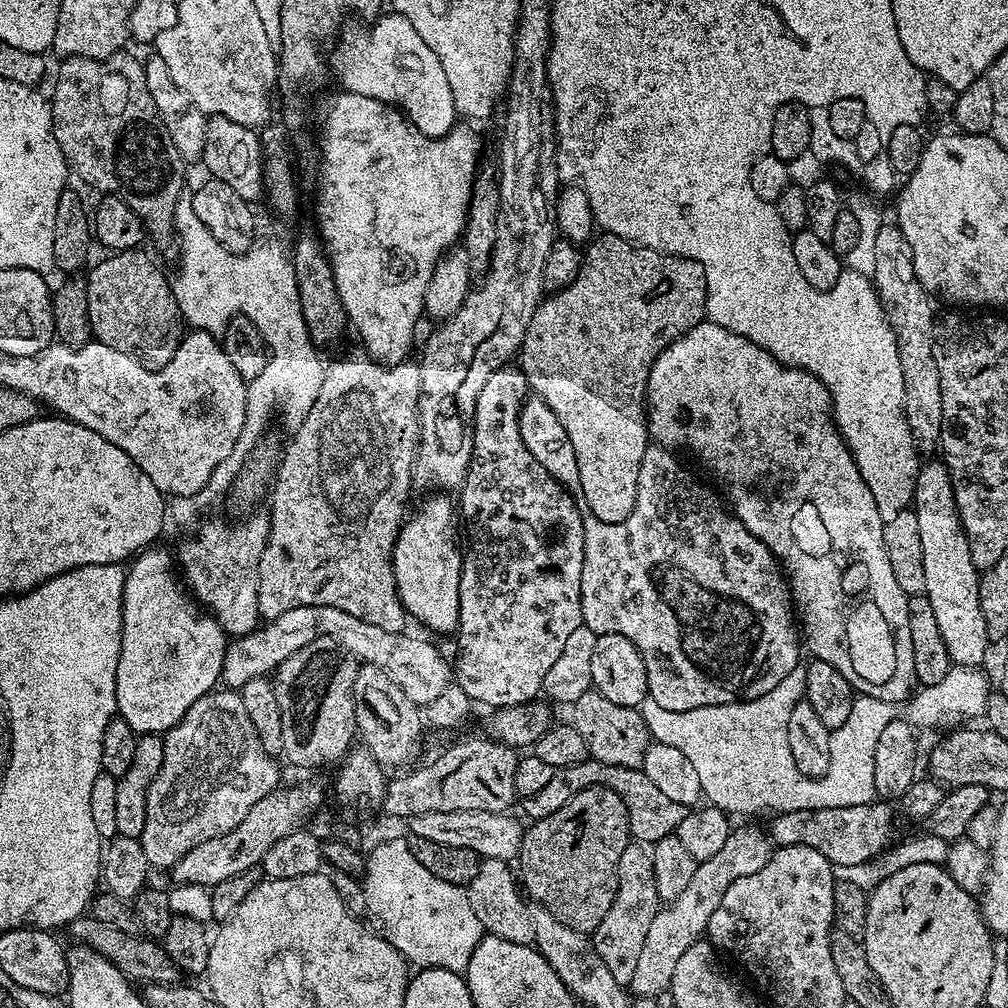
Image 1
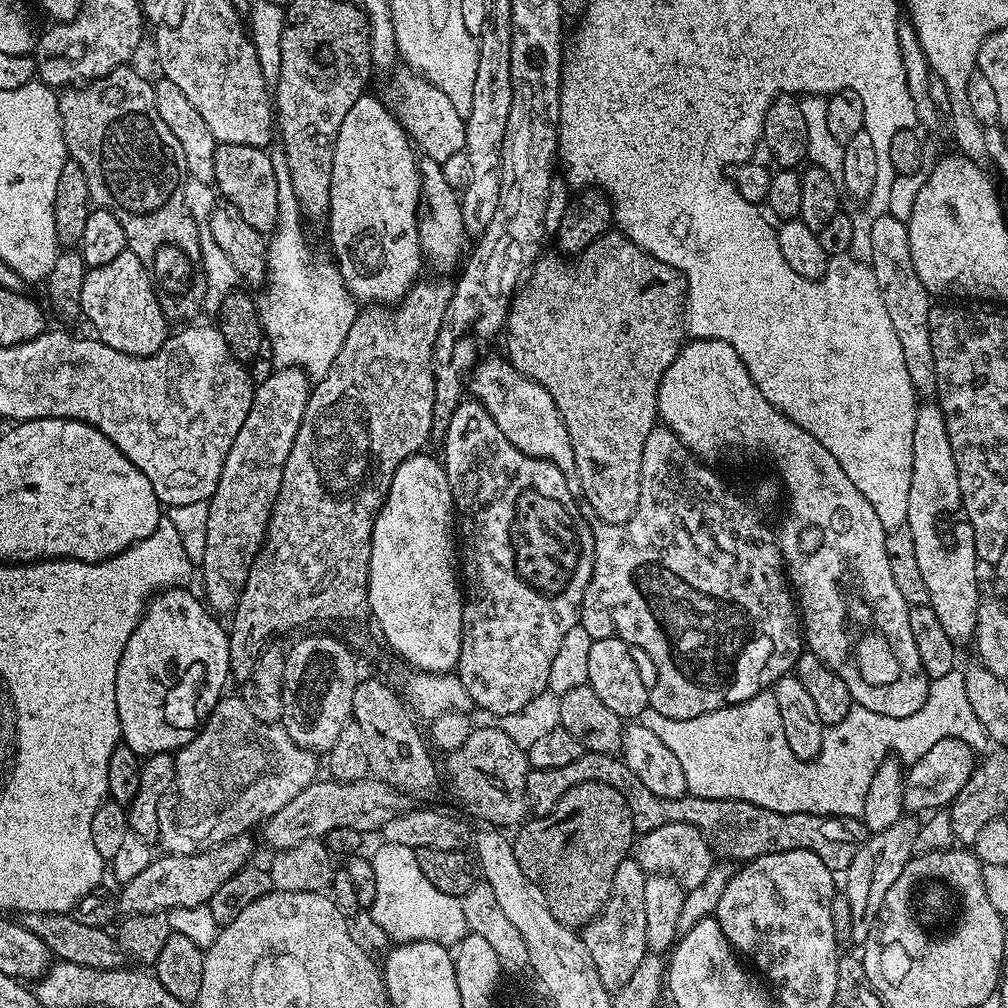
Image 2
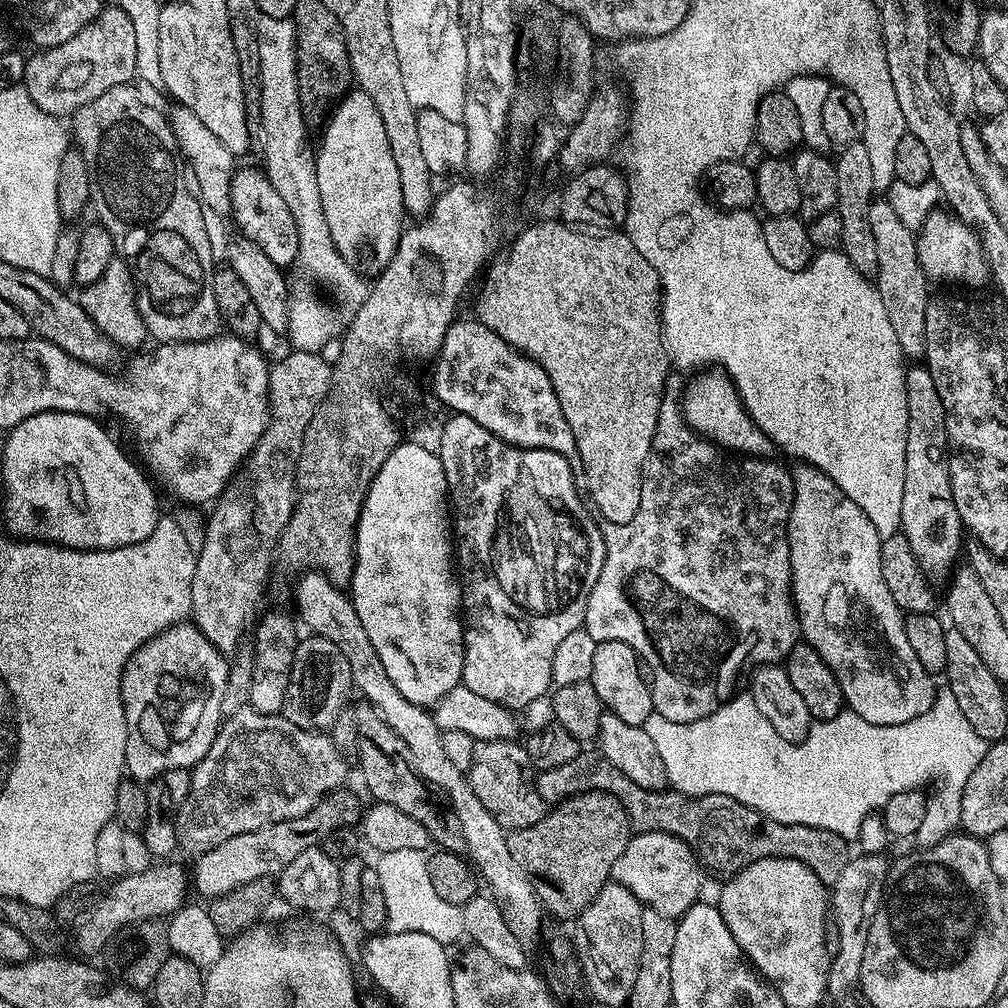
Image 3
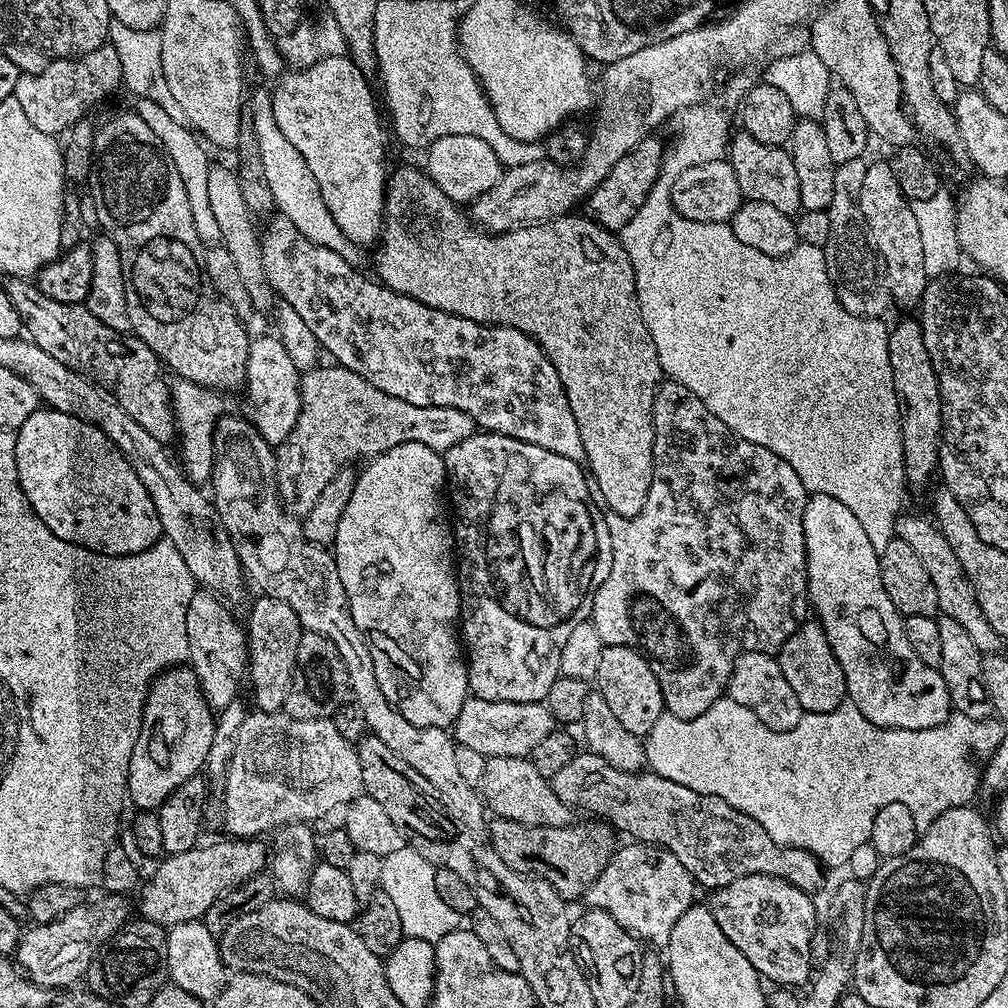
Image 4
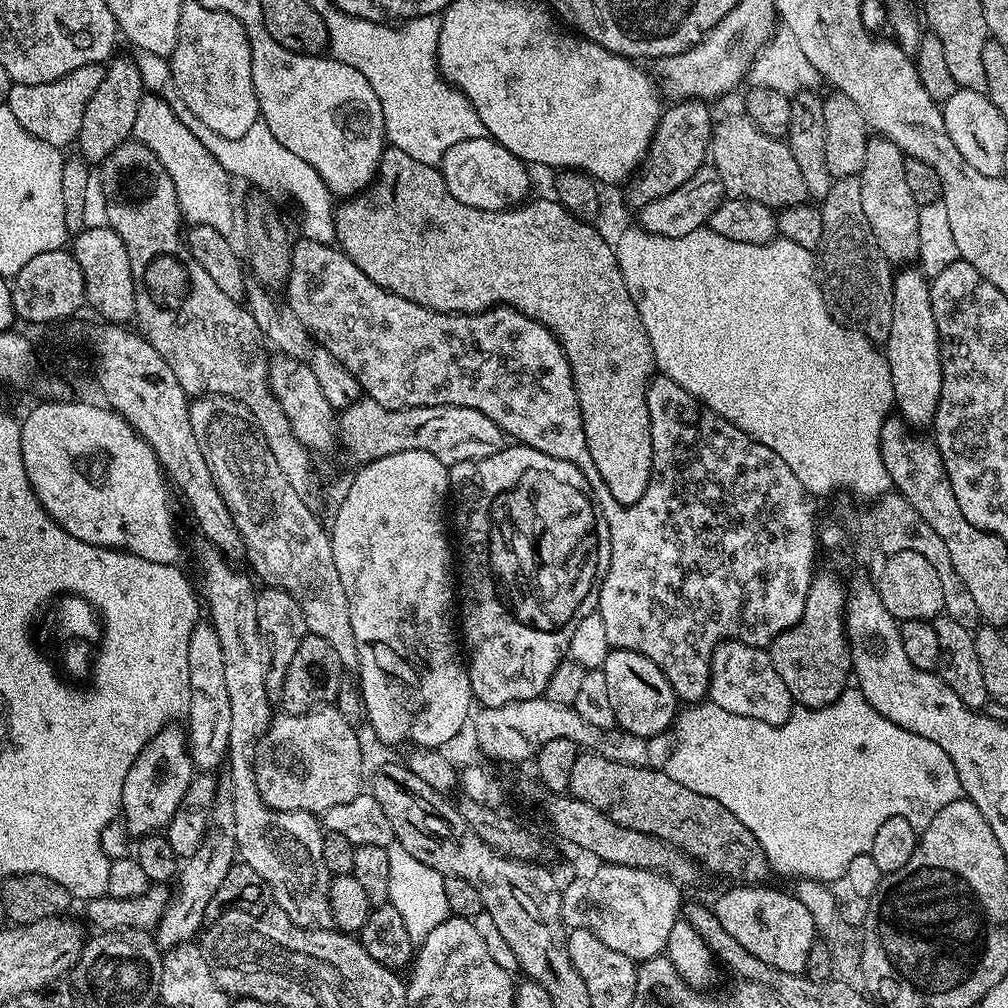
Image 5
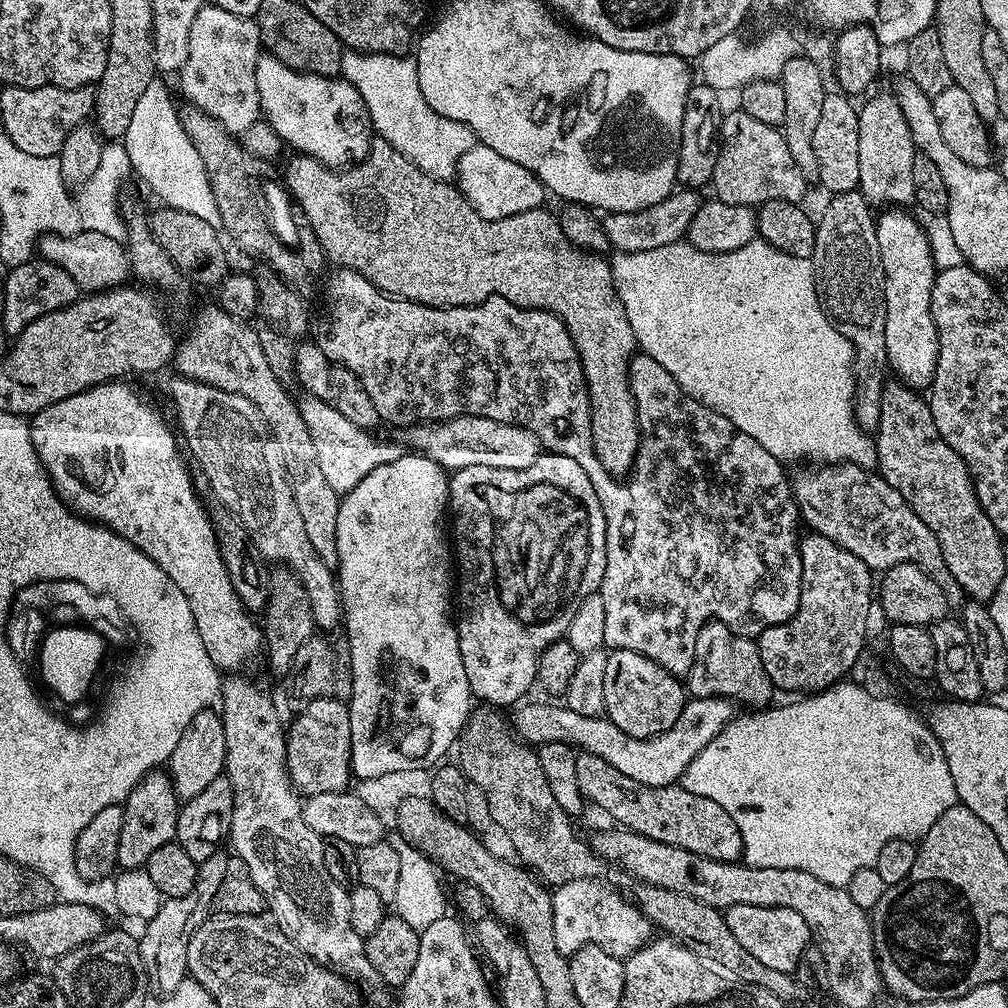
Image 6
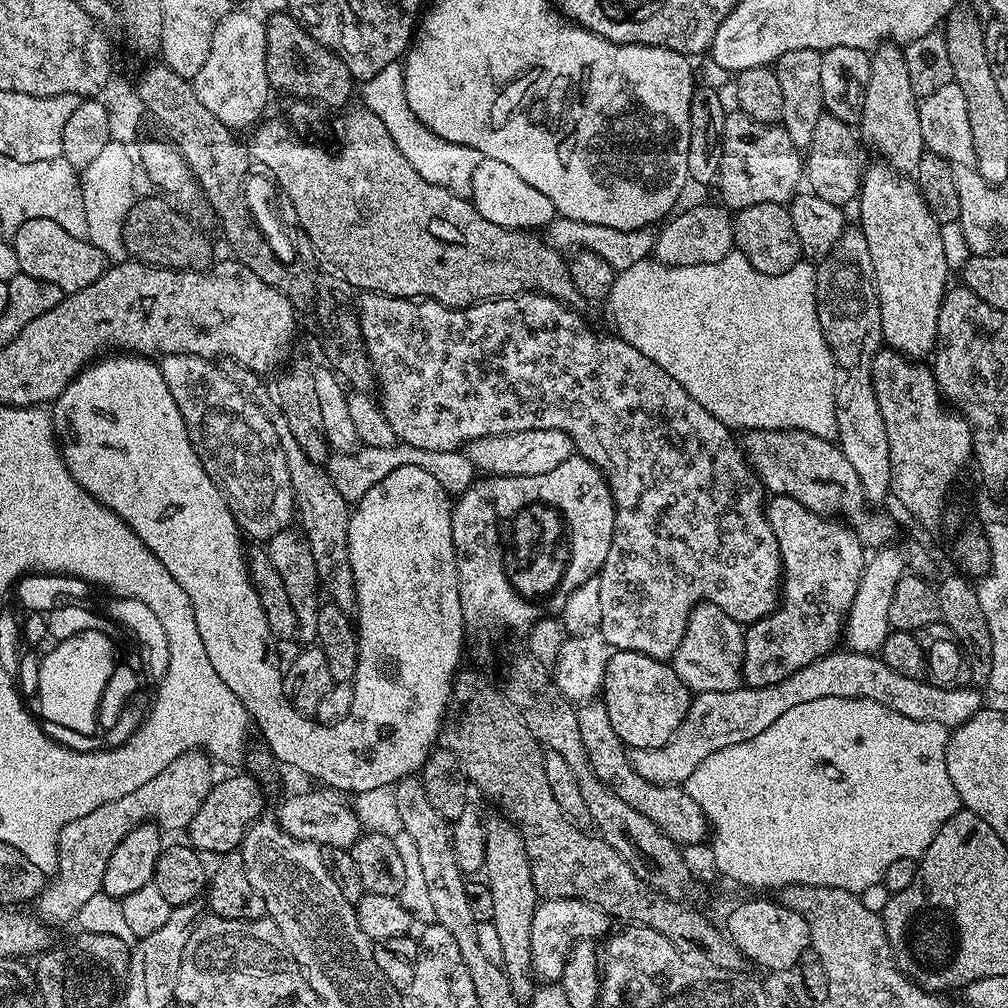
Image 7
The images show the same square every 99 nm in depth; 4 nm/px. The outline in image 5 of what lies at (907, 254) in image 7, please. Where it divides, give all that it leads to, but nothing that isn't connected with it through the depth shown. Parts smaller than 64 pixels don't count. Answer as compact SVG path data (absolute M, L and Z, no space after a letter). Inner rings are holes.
M904 266L893 275L893 318L886 355L894 386L895 411L913 430L933 427L942 390L942 362L938 326L930 306L930 280L916 266Z

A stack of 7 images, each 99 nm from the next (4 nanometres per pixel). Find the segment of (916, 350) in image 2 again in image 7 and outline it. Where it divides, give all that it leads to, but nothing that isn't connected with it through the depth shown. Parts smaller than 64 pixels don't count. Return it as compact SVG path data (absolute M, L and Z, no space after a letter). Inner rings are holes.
M885 42L871 53L870 82L866 86L864 105L858 125L863 143L877 152L892 171L901 174L915 173L918 158L926 151L922 138L920 106L910 86L904 48L899 44Z

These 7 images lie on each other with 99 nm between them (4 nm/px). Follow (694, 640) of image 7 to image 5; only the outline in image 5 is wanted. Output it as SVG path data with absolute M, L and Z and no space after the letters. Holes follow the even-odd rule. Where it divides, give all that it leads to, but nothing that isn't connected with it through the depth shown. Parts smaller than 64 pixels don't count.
M721 640L720 645L714 650L707 699L711 703L722 706L722 710L730 710L730 714L742 714L742 718L754 718L758 722L767 724L785 724L794 711L790 690L786 690L786 682L782 682L778 670L774 670L774 662L768 651L741 640Z

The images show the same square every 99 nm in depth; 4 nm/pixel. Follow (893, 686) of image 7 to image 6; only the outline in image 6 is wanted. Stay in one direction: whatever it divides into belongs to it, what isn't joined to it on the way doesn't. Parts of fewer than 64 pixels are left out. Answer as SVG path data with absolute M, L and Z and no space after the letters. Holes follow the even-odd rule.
M698 696L685 703L682 714L678 714L678 722L674 722L670 730L650 738L634 738L626 734L626 730L618 730L618 726L604 716L574 714L574 710L556 702L528 703L521 703L515 709L514 731L519 739L532 746L566 742L580 752L589 752L604 762L610 762L614 770L622 770L622 774L634 778L634 782L655 788L677 783L683 777L686 766L690 766L700 751L734 718L733 701L725 700L723 696Z

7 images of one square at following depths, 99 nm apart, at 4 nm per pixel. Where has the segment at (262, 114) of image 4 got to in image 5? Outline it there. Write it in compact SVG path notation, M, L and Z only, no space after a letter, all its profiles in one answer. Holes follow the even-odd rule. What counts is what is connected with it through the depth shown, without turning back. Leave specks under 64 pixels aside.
M256 120L240 139L223 138L222 134L214 132L206 148L229 175L246 178L273 199L279 200L286 196L298 205L304 214L300 222L301 235L305 239L318 241L320 244L332 244L335 241L336 219L332 192L308 162L292 154L278 142L278 138L274 138L264 120Z

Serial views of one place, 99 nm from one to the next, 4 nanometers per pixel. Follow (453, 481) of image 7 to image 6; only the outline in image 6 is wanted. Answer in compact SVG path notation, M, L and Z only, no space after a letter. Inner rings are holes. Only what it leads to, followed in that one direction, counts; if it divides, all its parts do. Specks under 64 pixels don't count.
M311 394L305 395L298 407L302 414L302 422L306 422L306 430L310 430L310 438L314 438L314 446L318 450L318 462L322 466L322 474L328 476L330 486L341 494L354 490L370 470L378 470L386 462L394 462L406 455L403 444L388 440L375 440L373 433L367 428L354 426L350 418L346 418L328 400L320 400Z

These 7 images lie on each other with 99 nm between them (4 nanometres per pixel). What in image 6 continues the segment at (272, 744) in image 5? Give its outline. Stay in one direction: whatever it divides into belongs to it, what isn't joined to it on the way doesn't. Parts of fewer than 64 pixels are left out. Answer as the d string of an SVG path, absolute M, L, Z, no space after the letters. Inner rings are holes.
M331 695L307 701L304 713L286 732L288 777L297 793L305 797L327 792L343 792L353 779L348 705Z

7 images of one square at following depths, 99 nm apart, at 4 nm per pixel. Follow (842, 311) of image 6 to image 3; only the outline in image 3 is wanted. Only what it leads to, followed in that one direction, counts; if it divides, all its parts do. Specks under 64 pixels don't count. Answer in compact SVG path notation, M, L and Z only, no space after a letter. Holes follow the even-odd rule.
M863 139L855 140L853 144L848 144L845 148L839 149L834 163L836 173L838 174L838 202L834 211L842 218L842 238L839 247L848 255L850 262L865 276L871 277L878 266L878 246L874 246L874 234L870 234L870 206L874 199L874 193L877 191L874 186L874 173L872 163L870 163L870 150L866 150Z

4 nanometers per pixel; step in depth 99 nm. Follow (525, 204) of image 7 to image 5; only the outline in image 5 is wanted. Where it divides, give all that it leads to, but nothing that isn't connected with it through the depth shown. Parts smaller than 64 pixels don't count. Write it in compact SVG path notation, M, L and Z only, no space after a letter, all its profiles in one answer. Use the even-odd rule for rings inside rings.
M487 134L482 138L470 138L470 142L458 142L458 146L450 146L450 150L444 152L438 167L444 175L444 184L450 194L454 194L458 202L474 206L478 210L499 212L509 206L519 205L529 195L529 165L510 154L506 146Z

